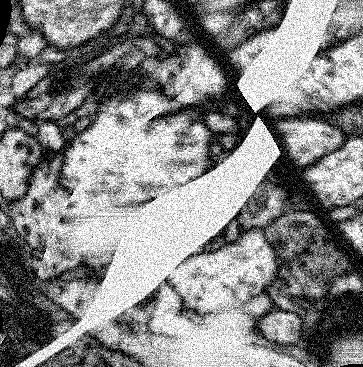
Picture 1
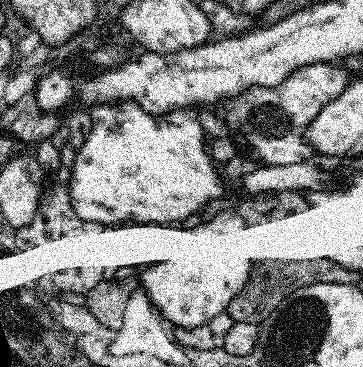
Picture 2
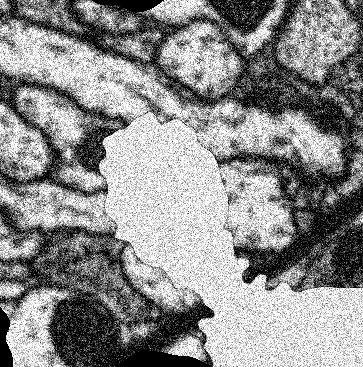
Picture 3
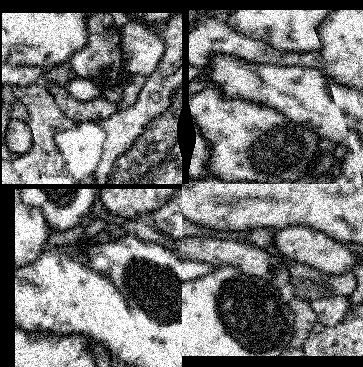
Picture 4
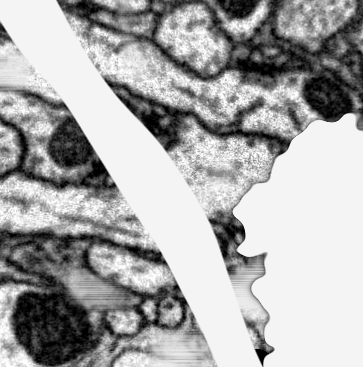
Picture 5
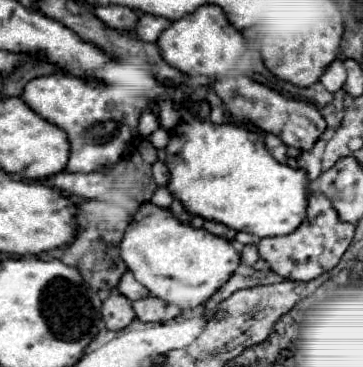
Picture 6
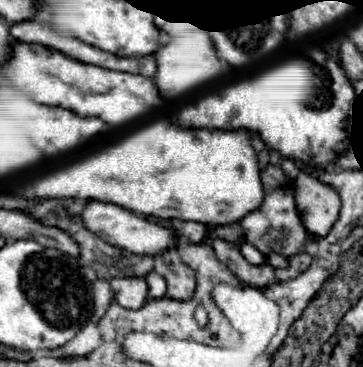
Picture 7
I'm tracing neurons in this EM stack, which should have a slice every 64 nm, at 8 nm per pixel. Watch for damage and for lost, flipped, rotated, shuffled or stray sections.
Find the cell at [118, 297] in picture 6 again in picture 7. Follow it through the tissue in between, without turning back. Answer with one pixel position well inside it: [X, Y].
[130, 294]

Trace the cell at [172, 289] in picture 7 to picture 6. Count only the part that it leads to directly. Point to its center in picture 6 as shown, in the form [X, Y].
[151, 310]

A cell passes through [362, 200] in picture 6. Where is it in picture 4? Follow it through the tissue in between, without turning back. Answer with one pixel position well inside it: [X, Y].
[142, 48]

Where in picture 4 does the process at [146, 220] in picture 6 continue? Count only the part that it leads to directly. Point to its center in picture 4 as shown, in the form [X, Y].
[303, 244]

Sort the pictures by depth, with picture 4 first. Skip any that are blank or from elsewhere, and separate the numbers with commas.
4, 7, 5, 3, 2, 1, 6

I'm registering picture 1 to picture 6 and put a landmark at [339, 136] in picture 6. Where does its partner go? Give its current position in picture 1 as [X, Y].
[21, 99]

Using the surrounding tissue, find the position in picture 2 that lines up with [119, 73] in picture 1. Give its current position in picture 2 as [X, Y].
[102, 79]

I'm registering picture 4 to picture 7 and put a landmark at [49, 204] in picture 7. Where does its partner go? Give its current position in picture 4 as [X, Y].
[249, 231]

